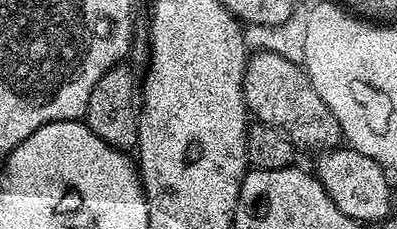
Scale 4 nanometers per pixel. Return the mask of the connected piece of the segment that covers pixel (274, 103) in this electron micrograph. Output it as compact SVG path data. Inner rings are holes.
M257 51L246 60L245 104L251 107L258 122L274 125L286 133L296 125L303 132L303 140L316 141L320 147L332 146L332 141L341 137L341 128L331 107L319 99L304 68L283 54Z

